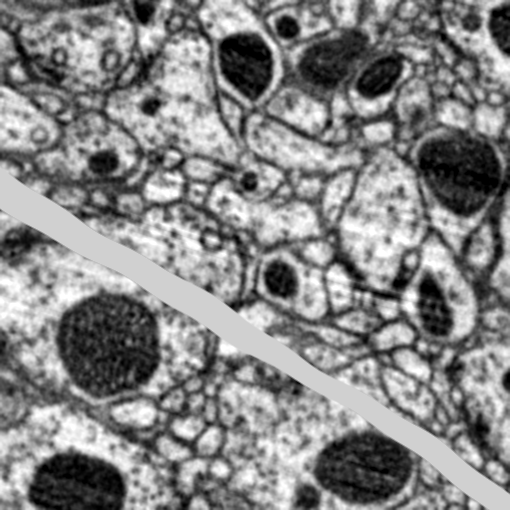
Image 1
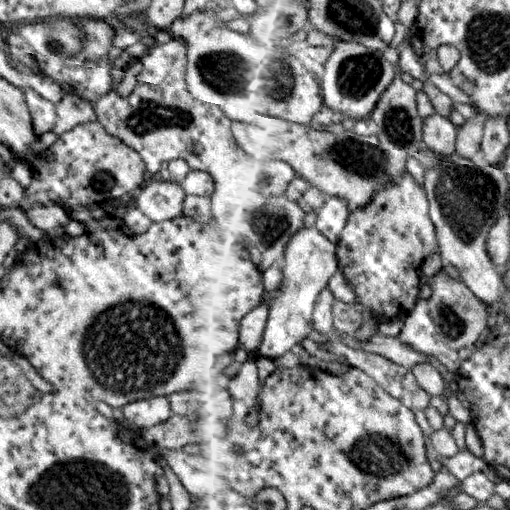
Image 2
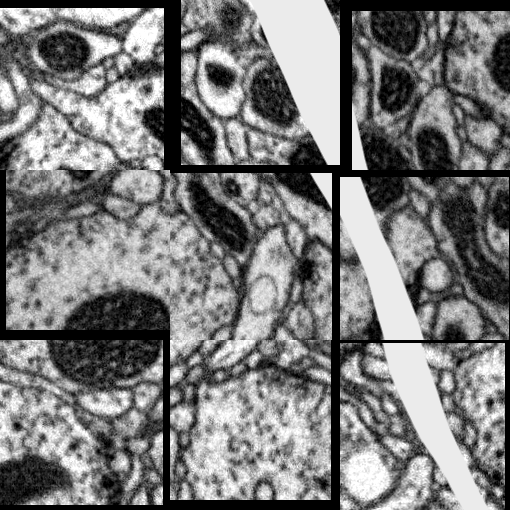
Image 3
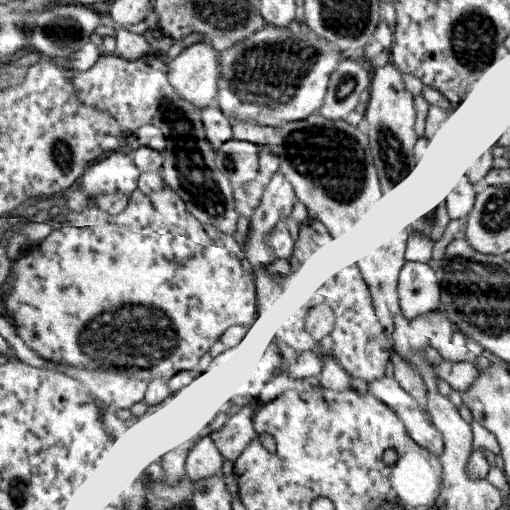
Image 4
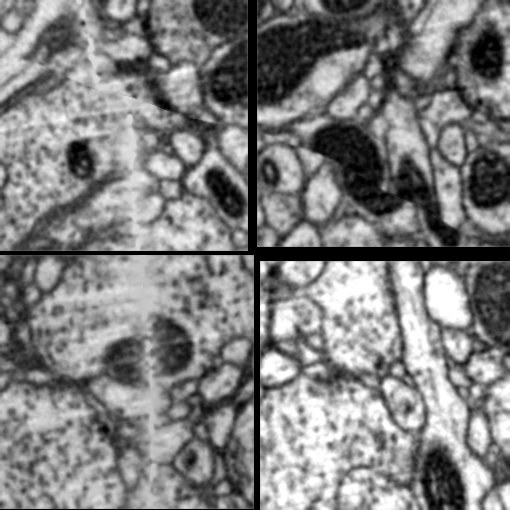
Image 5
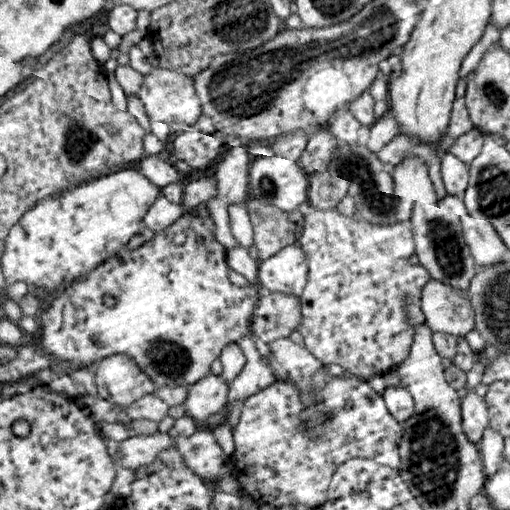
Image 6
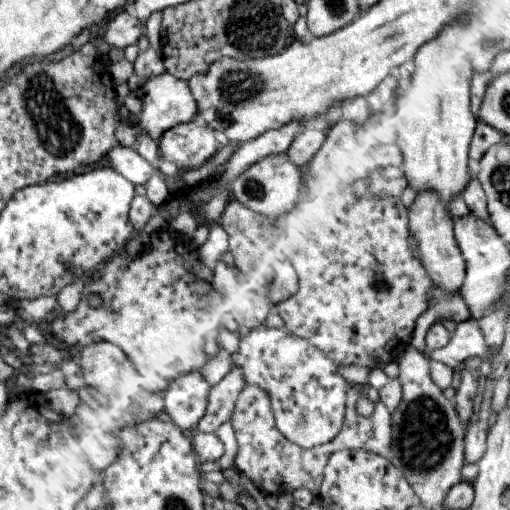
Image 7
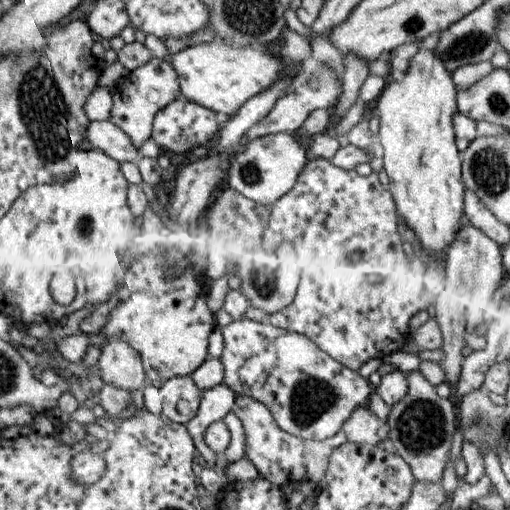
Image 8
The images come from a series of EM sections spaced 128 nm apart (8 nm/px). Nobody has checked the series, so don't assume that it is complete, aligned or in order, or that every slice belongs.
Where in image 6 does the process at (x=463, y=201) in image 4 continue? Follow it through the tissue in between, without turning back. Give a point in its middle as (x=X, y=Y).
(x=483, y=242)

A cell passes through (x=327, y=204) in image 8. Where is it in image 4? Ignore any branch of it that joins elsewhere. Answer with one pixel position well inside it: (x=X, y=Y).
(x=364, y=341)

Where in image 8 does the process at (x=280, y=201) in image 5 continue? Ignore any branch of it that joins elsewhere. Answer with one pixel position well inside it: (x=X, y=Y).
(x=236, y=223)

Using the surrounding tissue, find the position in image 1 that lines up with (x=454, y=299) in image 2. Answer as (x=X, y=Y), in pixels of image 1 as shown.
(x=449, y=291)

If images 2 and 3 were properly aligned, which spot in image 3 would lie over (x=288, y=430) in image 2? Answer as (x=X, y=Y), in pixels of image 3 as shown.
(x=246, y=433)

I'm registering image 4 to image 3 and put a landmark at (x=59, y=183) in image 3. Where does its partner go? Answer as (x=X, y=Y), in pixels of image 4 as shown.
(x=51, y=177)

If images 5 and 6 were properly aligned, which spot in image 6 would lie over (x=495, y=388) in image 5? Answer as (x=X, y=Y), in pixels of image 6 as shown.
(x=489, y=387)

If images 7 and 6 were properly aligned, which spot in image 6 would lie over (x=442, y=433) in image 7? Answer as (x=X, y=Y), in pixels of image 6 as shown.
(x=449, y=441)

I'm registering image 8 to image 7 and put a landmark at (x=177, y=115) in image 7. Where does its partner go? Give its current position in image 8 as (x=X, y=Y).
(x=170, y=100)

